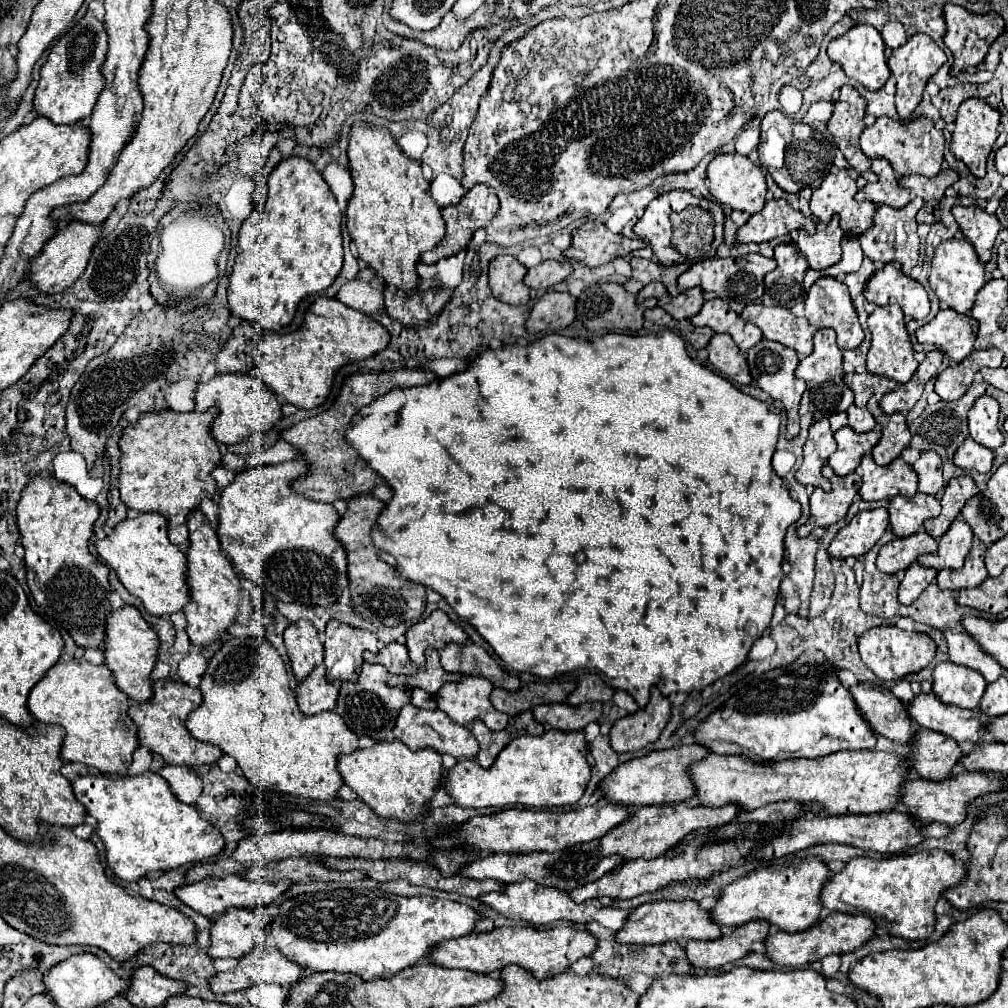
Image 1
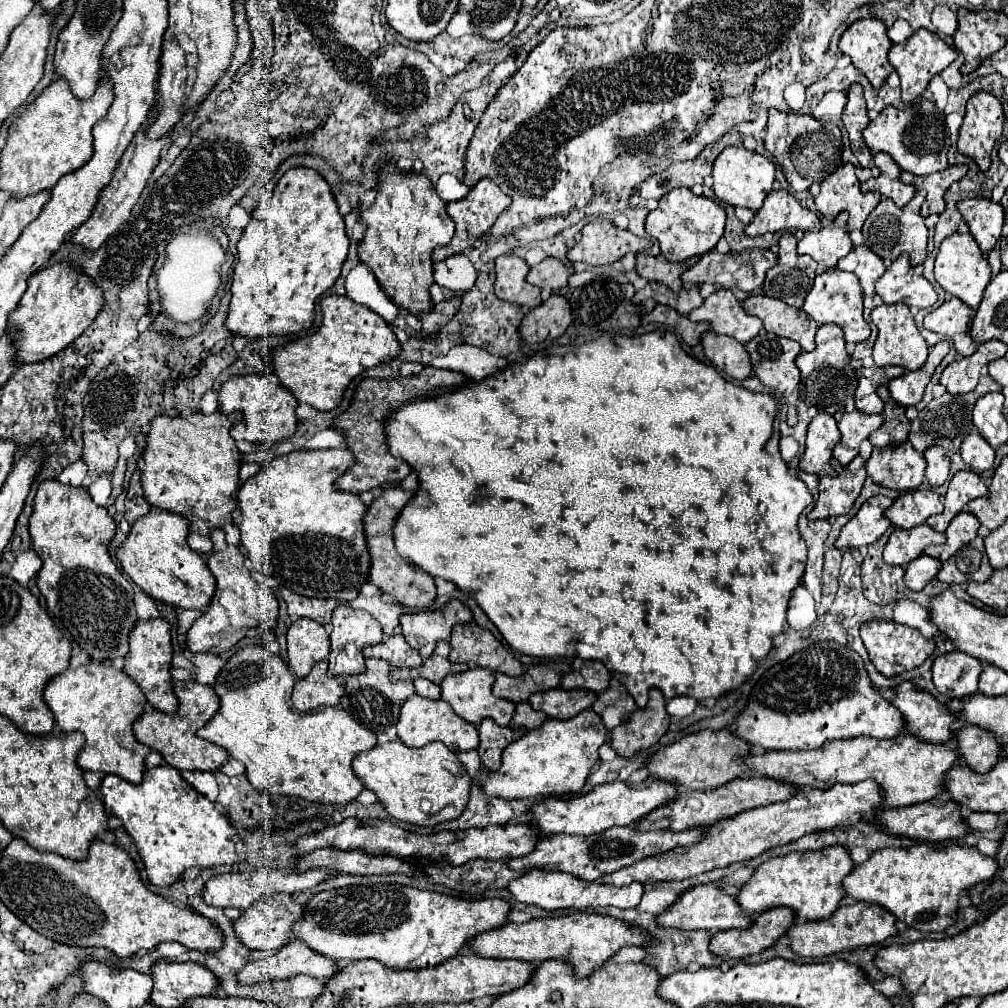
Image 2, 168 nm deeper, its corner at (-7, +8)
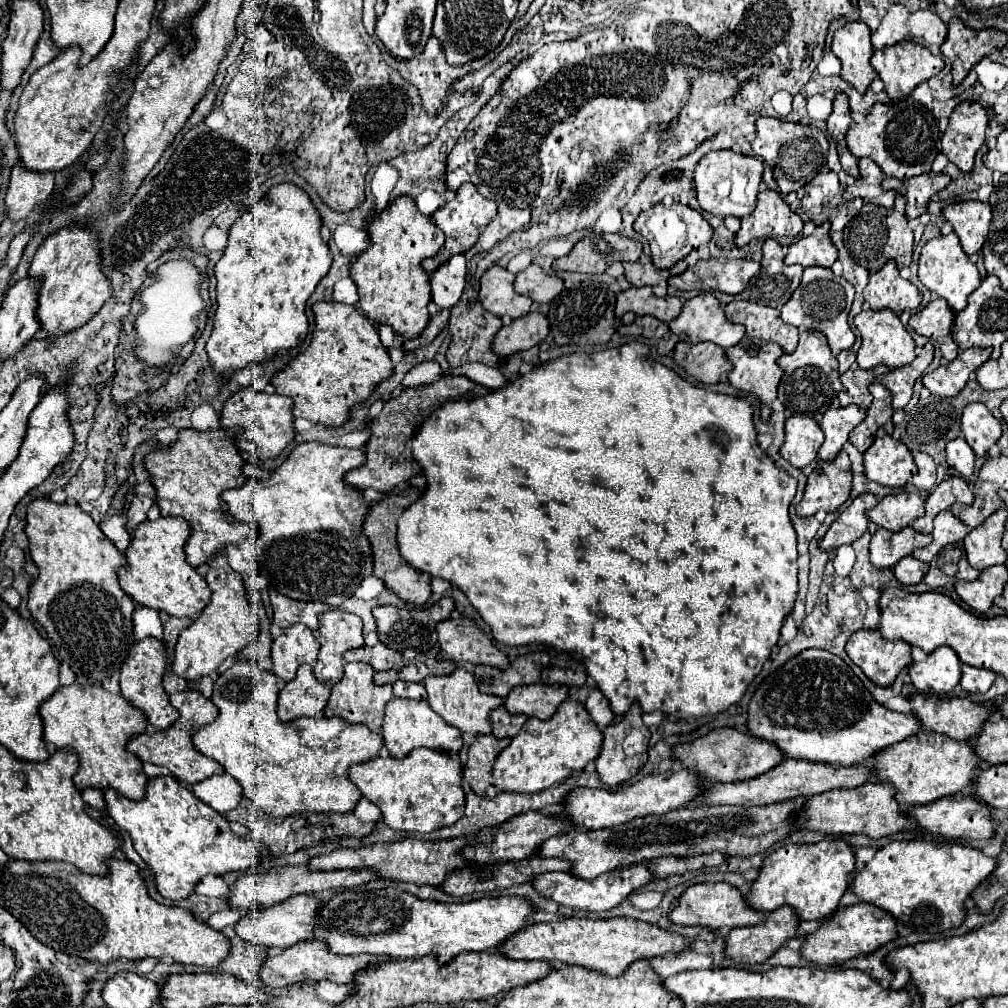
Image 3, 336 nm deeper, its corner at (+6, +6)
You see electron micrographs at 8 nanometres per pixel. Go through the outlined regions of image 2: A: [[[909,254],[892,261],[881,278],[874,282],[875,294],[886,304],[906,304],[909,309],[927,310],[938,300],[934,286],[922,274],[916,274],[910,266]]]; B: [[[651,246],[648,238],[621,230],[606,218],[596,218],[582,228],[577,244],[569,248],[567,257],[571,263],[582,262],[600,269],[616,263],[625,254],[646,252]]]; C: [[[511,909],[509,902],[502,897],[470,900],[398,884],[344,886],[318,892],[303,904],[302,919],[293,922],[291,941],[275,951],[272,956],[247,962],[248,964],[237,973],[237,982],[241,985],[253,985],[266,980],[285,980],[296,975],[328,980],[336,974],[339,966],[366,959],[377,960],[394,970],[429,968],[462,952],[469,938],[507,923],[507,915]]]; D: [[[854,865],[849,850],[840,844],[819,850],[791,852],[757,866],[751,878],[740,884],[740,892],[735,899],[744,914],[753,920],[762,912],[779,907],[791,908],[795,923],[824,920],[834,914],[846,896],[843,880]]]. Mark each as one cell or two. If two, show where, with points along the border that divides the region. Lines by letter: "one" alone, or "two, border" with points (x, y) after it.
A: one
B: one
C: two, border (292, 938), (301, 939), (317, 953), (322, 953), (333, 959), (338, 966)
D: one

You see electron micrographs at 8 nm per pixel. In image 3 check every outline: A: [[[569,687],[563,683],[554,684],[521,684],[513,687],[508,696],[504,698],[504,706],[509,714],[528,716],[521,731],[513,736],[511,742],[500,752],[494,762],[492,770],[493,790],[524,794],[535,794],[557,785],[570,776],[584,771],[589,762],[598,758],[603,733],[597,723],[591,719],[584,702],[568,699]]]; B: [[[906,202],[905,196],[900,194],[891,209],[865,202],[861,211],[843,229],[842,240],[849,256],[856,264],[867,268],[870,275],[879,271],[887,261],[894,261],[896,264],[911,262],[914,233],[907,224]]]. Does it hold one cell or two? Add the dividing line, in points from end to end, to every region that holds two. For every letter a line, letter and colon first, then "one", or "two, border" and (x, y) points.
A: two, border (568, 699), (565, 699), (546, 719), (539, 719), (533, 716), (528, 717)
B: one

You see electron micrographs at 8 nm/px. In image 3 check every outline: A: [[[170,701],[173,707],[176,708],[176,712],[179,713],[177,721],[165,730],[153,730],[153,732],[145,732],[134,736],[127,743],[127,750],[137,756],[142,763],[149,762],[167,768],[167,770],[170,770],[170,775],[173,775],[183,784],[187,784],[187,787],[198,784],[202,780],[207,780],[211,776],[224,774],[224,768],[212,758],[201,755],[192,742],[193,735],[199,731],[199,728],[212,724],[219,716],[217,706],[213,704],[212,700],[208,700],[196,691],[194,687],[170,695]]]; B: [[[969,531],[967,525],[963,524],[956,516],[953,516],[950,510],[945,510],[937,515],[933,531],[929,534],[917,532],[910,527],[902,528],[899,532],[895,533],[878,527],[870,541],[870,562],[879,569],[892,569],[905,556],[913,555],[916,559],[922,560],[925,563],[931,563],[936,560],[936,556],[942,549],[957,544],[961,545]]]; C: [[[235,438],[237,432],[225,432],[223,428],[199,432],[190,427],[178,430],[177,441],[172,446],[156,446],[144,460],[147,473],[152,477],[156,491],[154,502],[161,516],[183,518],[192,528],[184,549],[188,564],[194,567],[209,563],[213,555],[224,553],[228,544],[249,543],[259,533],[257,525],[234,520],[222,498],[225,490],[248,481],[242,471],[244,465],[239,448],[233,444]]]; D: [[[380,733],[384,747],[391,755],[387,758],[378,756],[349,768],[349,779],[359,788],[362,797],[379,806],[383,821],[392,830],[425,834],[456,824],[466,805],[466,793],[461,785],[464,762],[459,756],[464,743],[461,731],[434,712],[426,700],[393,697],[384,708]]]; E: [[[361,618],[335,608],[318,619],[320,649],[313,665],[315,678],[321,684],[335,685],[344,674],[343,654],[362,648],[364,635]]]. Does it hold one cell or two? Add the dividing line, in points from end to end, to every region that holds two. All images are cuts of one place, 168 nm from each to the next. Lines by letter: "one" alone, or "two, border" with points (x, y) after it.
A: one
B: two, border (930, 533), (931, 540), (928, 544), (917, 548), (912, 554)
C: one
D: two, border (458, 754), (427, 747), (417, 747), (402, 757), (390, 756)
E: one

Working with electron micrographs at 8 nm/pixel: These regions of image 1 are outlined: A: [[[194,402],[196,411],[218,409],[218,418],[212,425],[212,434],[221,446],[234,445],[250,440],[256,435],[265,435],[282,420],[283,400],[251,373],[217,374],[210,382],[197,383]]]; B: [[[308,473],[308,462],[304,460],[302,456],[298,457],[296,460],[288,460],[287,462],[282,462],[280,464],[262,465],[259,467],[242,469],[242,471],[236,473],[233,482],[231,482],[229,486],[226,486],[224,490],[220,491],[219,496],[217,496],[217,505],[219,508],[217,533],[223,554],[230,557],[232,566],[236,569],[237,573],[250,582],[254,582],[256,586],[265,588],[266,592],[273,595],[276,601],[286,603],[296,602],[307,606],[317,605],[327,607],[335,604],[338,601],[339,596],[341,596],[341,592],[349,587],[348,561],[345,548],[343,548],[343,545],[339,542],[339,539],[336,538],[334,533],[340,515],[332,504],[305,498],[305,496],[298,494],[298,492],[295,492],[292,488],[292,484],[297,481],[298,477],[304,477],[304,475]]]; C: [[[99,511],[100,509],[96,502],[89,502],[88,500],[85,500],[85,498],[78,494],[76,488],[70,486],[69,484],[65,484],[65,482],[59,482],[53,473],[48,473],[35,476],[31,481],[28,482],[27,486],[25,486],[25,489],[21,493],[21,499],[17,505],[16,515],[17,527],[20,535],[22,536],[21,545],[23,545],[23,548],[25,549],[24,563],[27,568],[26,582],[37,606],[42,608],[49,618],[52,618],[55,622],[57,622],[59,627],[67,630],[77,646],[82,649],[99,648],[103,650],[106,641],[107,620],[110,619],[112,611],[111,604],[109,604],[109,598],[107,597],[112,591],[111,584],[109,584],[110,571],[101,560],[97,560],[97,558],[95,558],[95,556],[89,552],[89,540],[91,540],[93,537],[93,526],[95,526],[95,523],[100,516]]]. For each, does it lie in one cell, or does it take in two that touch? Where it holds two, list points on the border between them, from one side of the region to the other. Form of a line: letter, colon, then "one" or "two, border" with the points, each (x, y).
A: one
B: one
C: one

